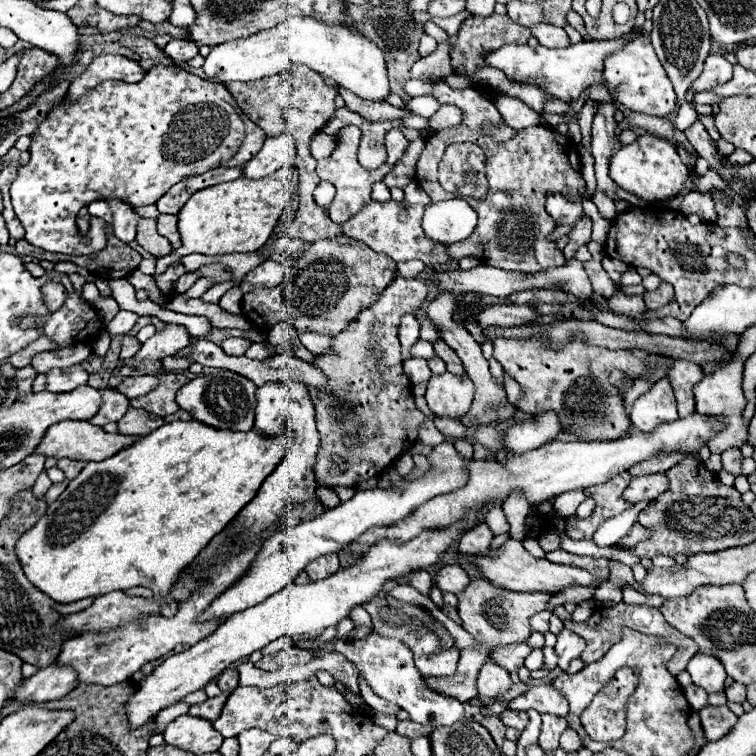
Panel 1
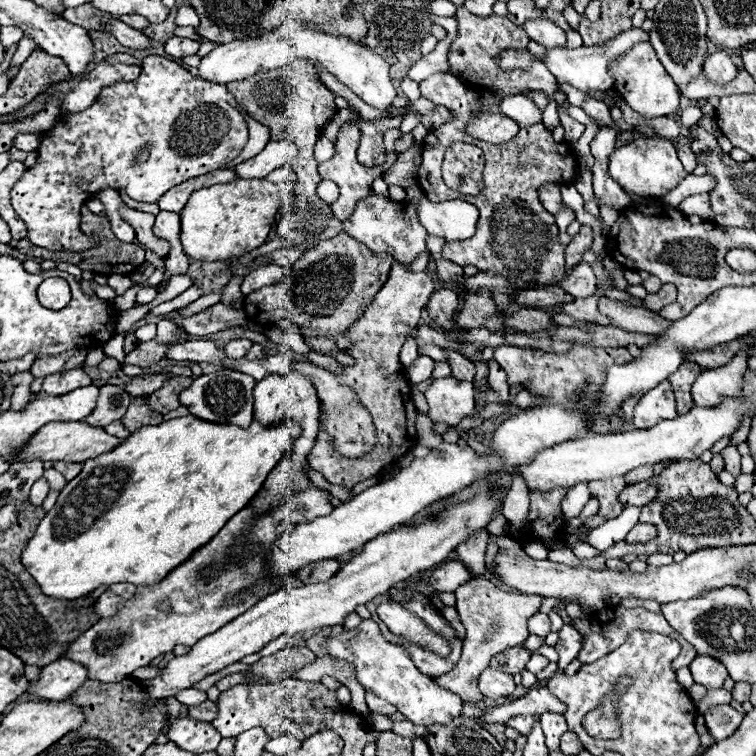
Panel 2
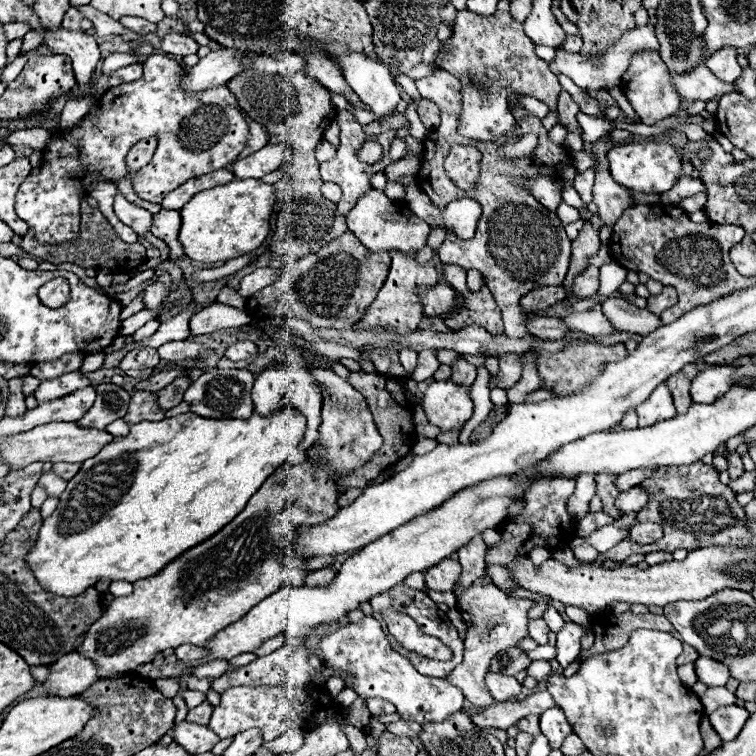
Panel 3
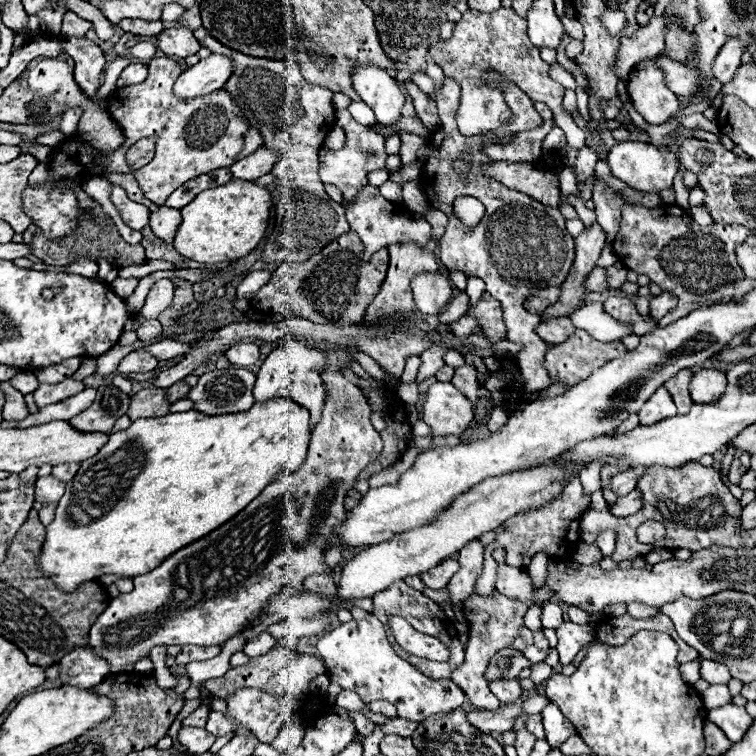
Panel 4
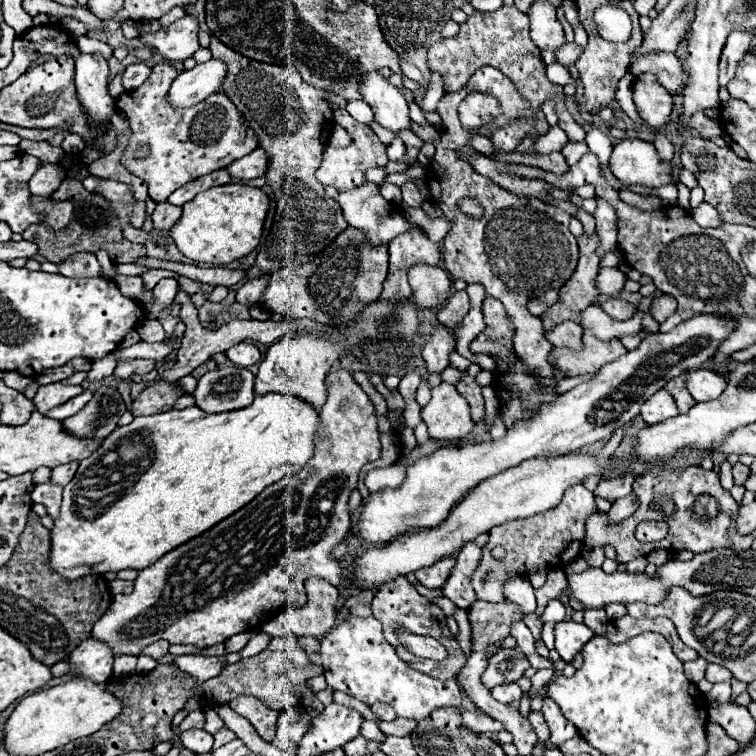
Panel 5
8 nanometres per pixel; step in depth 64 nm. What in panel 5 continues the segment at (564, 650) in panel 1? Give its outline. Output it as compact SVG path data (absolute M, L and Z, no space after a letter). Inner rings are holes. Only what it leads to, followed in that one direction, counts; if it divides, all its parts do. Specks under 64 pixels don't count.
M576 622L556 624L554 634L556 634L556 650L564 662L572 662L574 656L586 646L586 642L590 642L596 636L594 630Z

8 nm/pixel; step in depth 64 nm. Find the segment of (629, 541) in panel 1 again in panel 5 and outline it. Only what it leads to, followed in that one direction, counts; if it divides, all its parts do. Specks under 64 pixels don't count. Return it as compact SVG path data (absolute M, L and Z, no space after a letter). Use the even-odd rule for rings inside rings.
M646 520L646 522L640 522L638 528L636 528L636 538L644 544L648 542L658 542L662 538L666 538L668 534L668 526L666 522L656 522L656 520Z

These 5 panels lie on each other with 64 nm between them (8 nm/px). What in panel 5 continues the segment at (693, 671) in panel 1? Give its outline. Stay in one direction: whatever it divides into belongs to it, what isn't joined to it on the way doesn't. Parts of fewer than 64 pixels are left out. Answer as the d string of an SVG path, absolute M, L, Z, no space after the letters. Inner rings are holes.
M708 662L708 666L706 666L706 676L704 676L708 682L712 682L712 684L718 684L718 682L728 682L728 680L732 680L732 674L730 674L730 670L728 668L724 668L724 666L720 666L720 664L710 664Z

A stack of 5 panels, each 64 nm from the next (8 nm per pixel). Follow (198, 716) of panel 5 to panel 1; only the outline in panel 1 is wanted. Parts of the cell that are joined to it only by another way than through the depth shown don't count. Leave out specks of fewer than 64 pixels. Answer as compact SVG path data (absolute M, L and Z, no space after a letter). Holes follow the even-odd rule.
M222 690L220 696L216 696L216 698L208 698L208 700L202 702L202 704L190 706L190 712L188 712L188 714L192 714L192 716L200 716L200 718L208 718L208 720L214 722L214 718L218 718L218 714L222 712L222 706L226 704L226 696L228 696L228 694L230 694L228 690Z

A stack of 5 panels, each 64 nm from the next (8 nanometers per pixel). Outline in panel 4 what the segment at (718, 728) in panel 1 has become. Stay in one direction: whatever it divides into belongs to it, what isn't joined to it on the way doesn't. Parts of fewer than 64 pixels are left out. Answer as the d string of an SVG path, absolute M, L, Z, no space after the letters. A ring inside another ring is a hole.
M726 704L722 708L716 708L716 710L710 710L708 712L708 720L714 722L730 742L738 742L750 722L752 722L752 716L748 716L748 712L744 710L744 706L736 706L736 704Z

